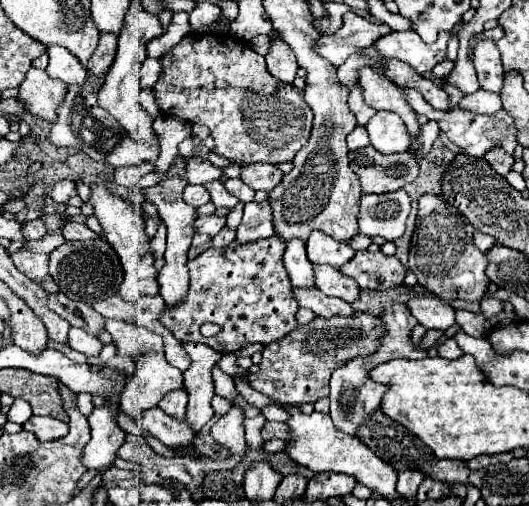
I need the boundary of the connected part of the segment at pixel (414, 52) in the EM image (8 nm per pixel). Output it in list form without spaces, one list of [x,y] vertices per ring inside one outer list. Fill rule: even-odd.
[[[391,31],[389,35],[383,35],[383,39],[375,41],[375,49],[383,59],[399,59],[409,63],[419,75],[429,73],[437,63],[445,61],[447,55],[447,41],[451,35],[443,31],[439,35],[437,43],[427,45],[421,41],[415,31]]]

